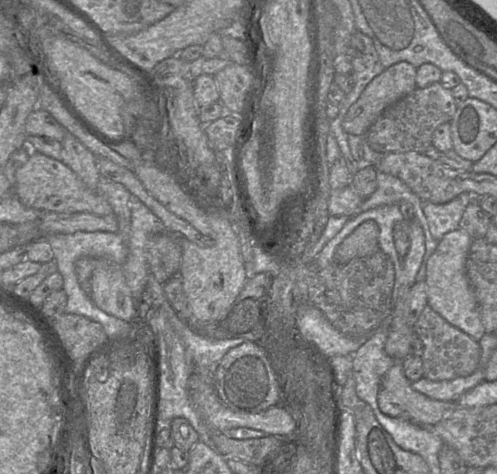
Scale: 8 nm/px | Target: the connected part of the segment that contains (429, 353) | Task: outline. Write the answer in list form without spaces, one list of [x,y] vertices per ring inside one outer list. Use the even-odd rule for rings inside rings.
[[[426,305],[422,310],[414,332],[423,344],[423,377],[432,381],[453,380],[469,376],[478,369],[481,354],[479,342],[448,323],[431,306]]]

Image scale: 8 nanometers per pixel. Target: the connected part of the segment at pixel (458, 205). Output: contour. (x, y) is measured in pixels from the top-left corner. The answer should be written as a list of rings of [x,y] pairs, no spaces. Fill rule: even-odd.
[[[460,194],[446,203],[423,202],[430,237],[438,241],[447,232],[457,229],[466,206],[474,197],[476,196]]]

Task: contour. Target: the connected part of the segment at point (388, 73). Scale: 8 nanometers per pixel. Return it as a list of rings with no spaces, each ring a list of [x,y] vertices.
[[[406,61],[385,68],[365,87],[359,98],[348,109],[342,127],[348,134],[365,135],[382,112],[416,88],[416,68]]]

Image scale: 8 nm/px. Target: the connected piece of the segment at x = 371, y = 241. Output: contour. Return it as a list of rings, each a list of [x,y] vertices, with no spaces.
[[[375,221],[362,222],[337,247],[333,264],[347,264],[352,259],[376,253],[379,250],[378,237],[379,227]]]

